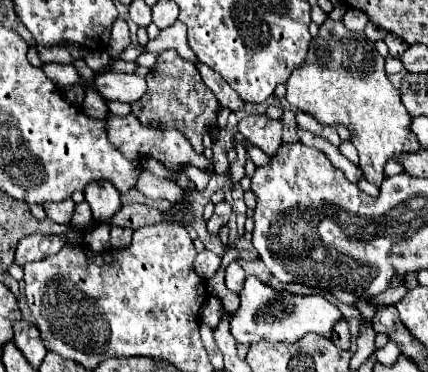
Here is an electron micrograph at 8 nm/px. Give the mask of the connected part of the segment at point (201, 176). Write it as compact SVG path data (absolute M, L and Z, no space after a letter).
M190 165L182 167L181 171L182 174L188 176L188 178L195 183L198 191L202 191L206 188L210 178L213 175L210 171L203 171Z

